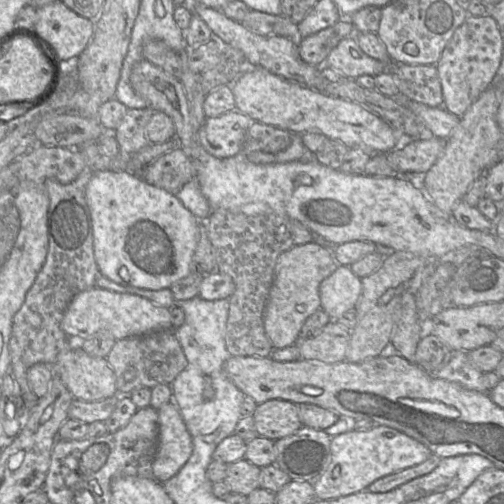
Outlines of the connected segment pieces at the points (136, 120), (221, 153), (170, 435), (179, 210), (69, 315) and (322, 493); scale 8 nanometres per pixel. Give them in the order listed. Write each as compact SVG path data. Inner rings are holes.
M150 106L140 109L129 109L119 126L112 132L119 144L119 155L113 160L116 167L127 170L130 156L147 144L146 126L155 110Z
M238 110L207 117L198 132L198 142L211 155L227 158L242 152L252 120Z
M174 401L163 404L157 411L159 439L152 470L153 478L163 484L188 461L193 442Z
M102 170L93 174L85 190L91 215L94 257L100 273L123 286L159 290L170 288L192 271L192 258L199 239L199 219L177 197L146 182L139 174Z
M93 287L78 293L68 305L61 329L70 338L87 339L97 333L110 333L116 340L141 336L154 331L172 330L169 308L156 305L145 297Z
M378 425L370 430L350 430L331 438L330 462L313 482L319 500L336 499L366 490L376 480L419 465L431 456L421 442L388 426Z

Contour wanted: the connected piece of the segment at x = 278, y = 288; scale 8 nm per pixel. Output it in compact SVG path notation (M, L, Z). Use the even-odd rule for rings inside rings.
M320 239L293 246L278 256L264 311L264 330L274 349L293 345L297 341L305 320L321 308L320 283L337 266L332 247Z

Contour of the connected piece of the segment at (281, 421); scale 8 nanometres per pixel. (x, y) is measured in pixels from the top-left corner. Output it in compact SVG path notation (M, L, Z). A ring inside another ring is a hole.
M283 399L258 404L252 417L258 436L273 441L289 436L303 426L297 404Z

